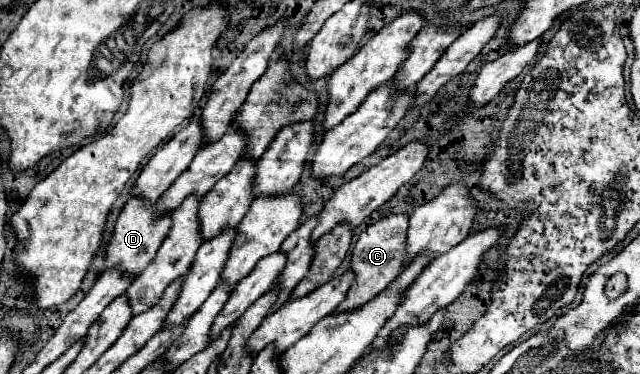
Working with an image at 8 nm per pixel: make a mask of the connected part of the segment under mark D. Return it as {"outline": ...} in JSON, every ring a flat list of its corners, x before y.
{"outline":[[131,198,125,208,121,210,111,240,105,246,105,266,103,270,121,270,125,276,137,276,153,258,157,248,161,246,163,238,167,236,169,228,171,228,171,216,163,216,163,218,153,218,155,214,155,204,147,204,139,198]]}

